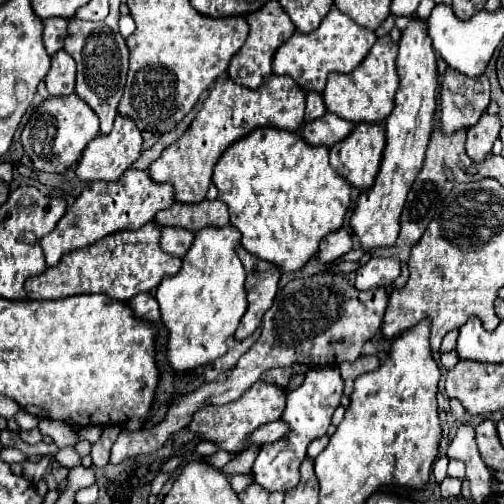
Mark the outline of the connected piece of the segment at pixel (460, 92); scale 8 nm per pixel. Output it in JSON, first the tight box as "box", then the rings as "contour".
{"box":[438,68,490,134],"contour":[[[446,68],[446,74],[442,74],[440,80],[440,108],[438,108],[438,122],[444,134],[454,134],[462,128],[470,128],[478,122],[478,118],[486,112],[490,104],[490,82],[484,74],[482,78],[466,78],[464,74],[458,74]]]}

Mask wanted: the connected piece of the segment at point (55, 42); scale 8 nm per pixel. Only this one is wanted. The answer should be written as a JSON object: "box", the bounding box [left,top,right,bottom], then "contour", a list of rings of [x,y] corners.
{"box":[44,18,70,56],"contour":[[[46,18],[44,20],[44,46],[50,56],[62,50],[62,38],[66,38],[68,22],[70,22],[68,18]]]}

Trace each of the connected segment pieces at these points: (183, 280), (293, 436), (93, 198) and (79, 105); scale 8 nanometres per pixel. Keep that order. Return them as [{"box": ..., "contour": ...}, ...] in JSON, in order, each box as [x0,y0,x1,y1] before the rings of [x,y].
[{"box":[156,226,248,372],"contour":[[[234,226],[224,228],[202,228],[194,234],[194,242],[186,256],[182,258],[182,268],[176,276],[164,278],[160,286],[156,288],[156,300],[160,304],[162,312],[162,324],[168,330],[168,362],[176,372],[188,372],[196,370],[200,366],[210,364],[212,360],[220,358],[228,350],[228,338],[234,336],[240,318],[246,312],[248,300],[246,300],[246,274],[242,268],[242,262],[236,254],[236,248],[240,246],[240,234],[234,230]]]},{"box":[254,366,344,492],"contour":[[[316,366],[306,372],[306,378],[300,388],[286,392],[286,408],[280,416],[288,424],[288,434],[276,442],[262,444],[260,454],[254,462],[254,482],[266,488],[268,492],[288,492],[300,482],[300,462],[306,456],[306,448],[314,438],[326,434],[334,410],[340,406],[344,394],[344,378],[340,376],[338,366]]]},{"box":[42,168,174,266],"contour":[[[128,168],[116,182],[90,182],[60,218],[56,228],[42,238],[46,264],[56,266],[62,254],[82,246],[90,246],[112,232],[142,228],[146,222],[154,220],[156,212],[166,210],[170,204],[174,204],[174,186],[154,182],[148,170]]]},{"box":[22,94,98,172],"contour":[[[76,94],[48,98],[32,110],[26,126],[22,128],[24,152],[32,158],[34,166],[42,172],[64,172],[80,160],[88,142],[98,134],[98,116]]]}]

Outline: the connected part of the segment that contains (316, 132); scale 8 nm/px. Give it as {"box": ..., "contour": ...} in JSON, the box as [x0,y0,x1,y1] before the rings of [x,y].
{"box":[298,112,354,146],"contour":[[[326,112],[322,118],[306,122],[300,130],[298,136],[302,136],[302,140],[306,140],[312,146],[332,146],[334,142],[340,142],[342,138],[346,138],[346,134],[350,134],[350,130],[354,128],[352,122]]]}

